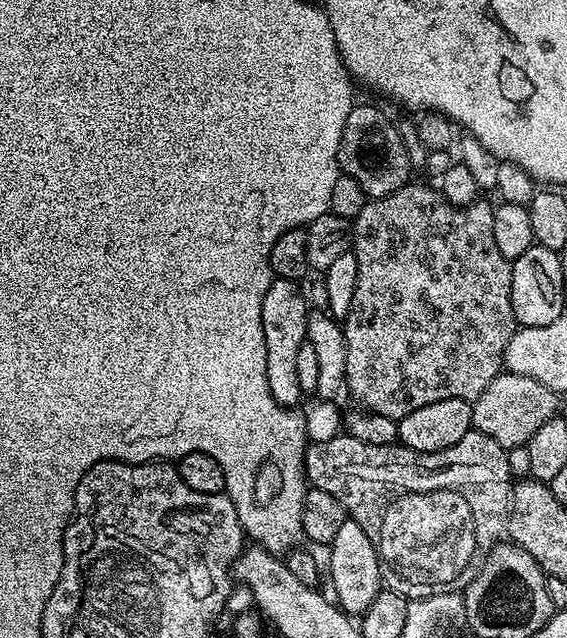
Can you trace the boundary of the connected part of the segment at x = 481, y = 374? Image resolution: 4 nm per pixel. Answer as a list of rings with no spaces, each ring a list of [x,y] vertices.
[[[411,183],[400,187],[396,191],[392,191],[392,195],[384,195],[383,197],[375,197],[367,200],[366,206],[360,211],[358,217],[353,218],[352,221],[352,251],[356,255],[356,263],[358,264],[358,274],[356,275],[356,295],[352,295],[352,307],[348,311],[348,315],[341,322],[342,330],[344,331],[344,339],[348,347],[348,367],[346,368],[346,389],[355,397],[357,404],[365,409],[368,413],[375,413],[376,415],[384,415],[391,417],[393,421],[399,421],[404,415],[408,415],[412,411],[416,411],[420,407],[424,407],[427,403],[436,403],[440,399],[464,399],[468,402],[474,402],[484,390],[490,386],[492,379],[497,373],[503,372],[504,358],[506,356],[506,348],[512,339],[516,322],[514,320],[514,312],[512,311],[512,271],[510,266],[512,262],[504,259],[504,255],[500,255],[499,249],[496,248],[496,235],[492,235],[492,219],[494,218],[494,205],[488,203],[485,205],[485,200],[479,199],[470,205],[464,207],[456,207],[452,203],[448,203],[442,198],[441,192],[437,188],[434,189],[430,185],[417,185]]]

